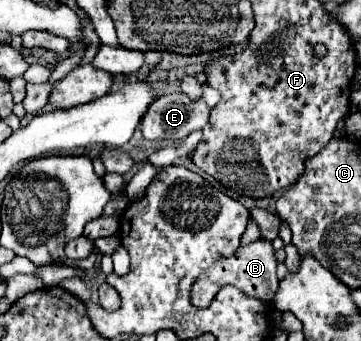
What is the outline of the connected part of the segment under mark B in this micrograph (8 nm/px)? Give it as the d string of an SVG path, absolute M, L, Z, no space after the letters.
M258 240L254 244L248 244L244 248L238 248L234 252L234 256L226 258L224 262L218 262L214 264L206 274L202 274L198 278L198 282L194 284L192 288L192 302L198 306L208 306L210 300L214 298L216 290L224 284L232 284L236 288L240 288L244 294L248 296L254 296L254 298L260 298L264 302L268 302L270 306L274 304L274 296L276 296L276 290L278 290L278 274L276 274L276 268L278 268L278 260L274 256L274 248L270 242L264 242L264 240Z

